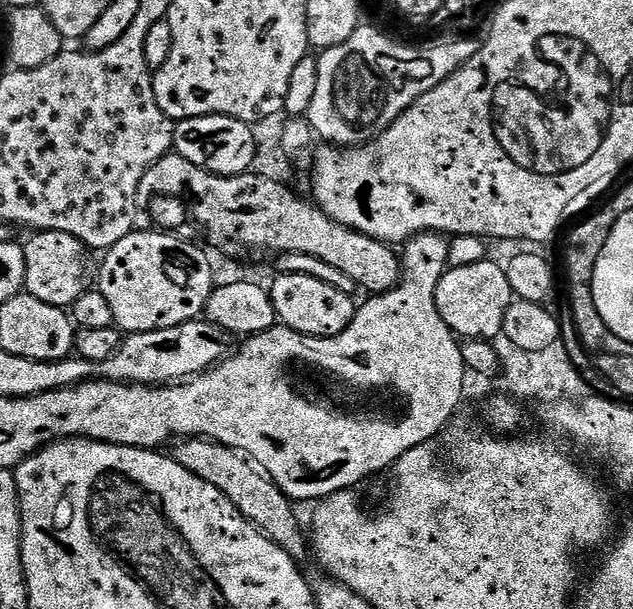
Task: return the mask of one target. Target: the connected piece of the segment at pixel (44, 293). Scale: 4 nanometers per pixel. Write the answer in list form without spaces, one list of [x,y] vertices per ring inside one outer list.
[[[49,228],[36,233],[31,243],[23,246],[25,252],[25,276],[27,277],[26,293],[30,297],[41,300],[50,306],[62,306],[69,308],[81,295],[87,293],[93,282],[93,266],[91,270],[92,251],[87,245],[65,232],[53,232]]]

